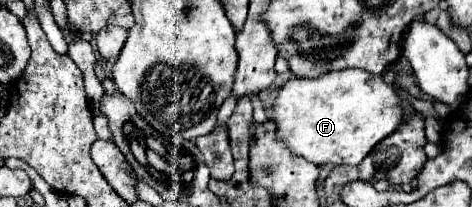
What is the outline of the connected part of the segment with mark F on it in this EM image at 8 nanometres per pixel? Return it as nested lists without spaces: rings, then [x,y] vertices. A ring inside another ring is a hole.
[[[358,68],[342,72],[326,72],[320,78],[292,76],[280,90],[272,108],[272,120],[276,124],[276,140],[290,148],[296,156],[306,158],[312,164],[346,164],[356,166],[364,160],[374,144],[392,134],[402,122],[402,104],[392,84],[386,84],[380,74],[370,74]]]

